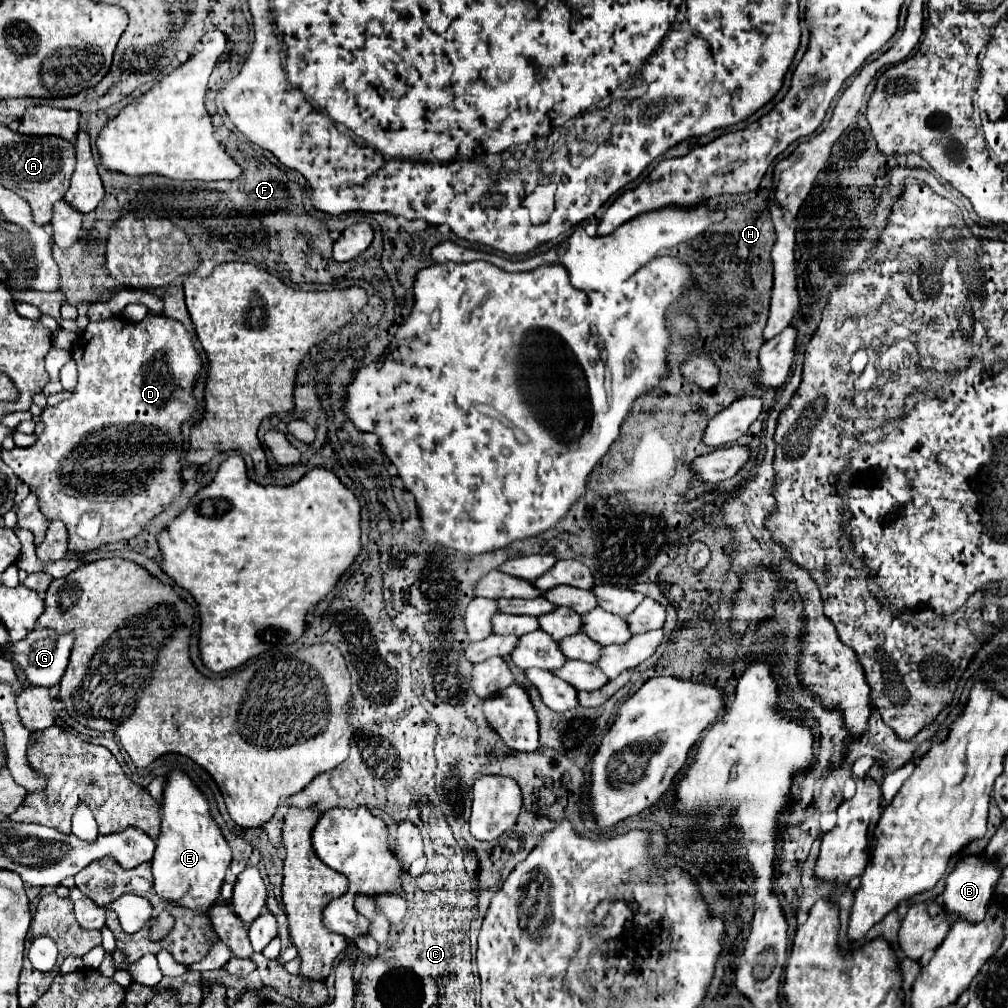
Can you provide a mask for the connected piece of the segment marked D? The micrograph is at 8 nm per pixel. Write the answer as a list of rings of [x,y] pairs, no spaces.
[[[148,314],[142,322],[130,322],[122,316],[112,316],[106,320],[90,322],[84,332],[84,340],[82,340],[82,336],[78,336],[78,340],[74,342],[72,358],[76,360],[76,366],[78,366],[78,384],[76,384],[72,396],[52,408],[44,408],[42,422],[46,428],[34,446],[14,448],[10,452],[2,450],[2,460],[14,470],[14,474],[22,482],[26,482],[30,486],[30,490],[34,490],[38,494],[40,510],[50,520],[62,520],[66,524],[68,536],[70,536],[70,540],[68,540],[70,550],[76,554],[86,554],[90,550],[96,550],[102,544],[130,540],[130,538],[138,536],[154,516],[164,512],[168,508],[168,504],[182,494],[182,486],[184,486],[182,474],[180,474],[180,470],[182,470],[182,464],[180,464],[180,460],[182,460],[182,424],[192,418],[192,414],[196,412],[196,406],[198,406],[198,402],[194,398],[194,386],[200,378],[202,360],[200,360],[198,350],[194,348],[190,332],[184,328],[184,324],[174,322],[174,318],[166,318],[160,314]]]

